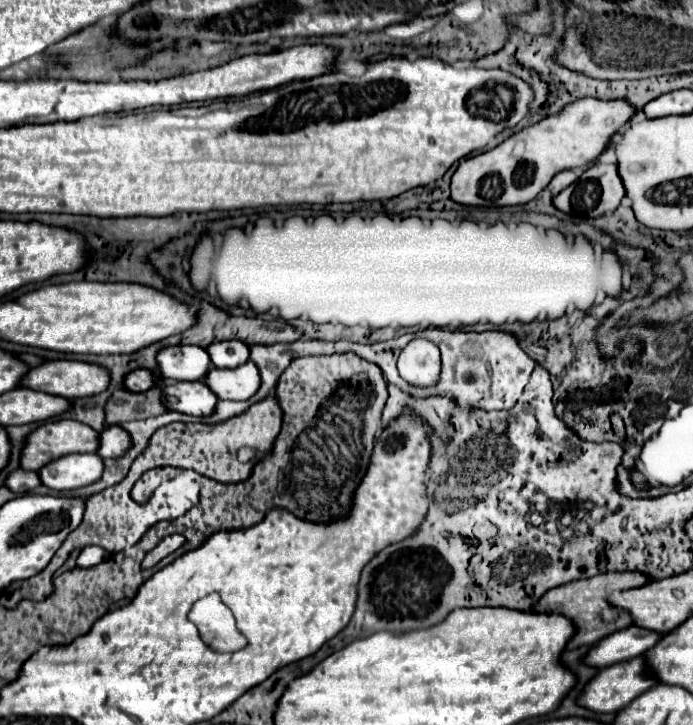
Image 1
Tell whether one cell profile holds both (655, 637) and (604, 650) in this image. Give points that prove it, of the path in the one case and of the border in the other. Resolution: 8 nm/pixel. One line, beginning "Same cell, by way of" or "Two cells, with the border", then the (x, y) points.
Same cell, by way of (634, 643), (610, 648)

